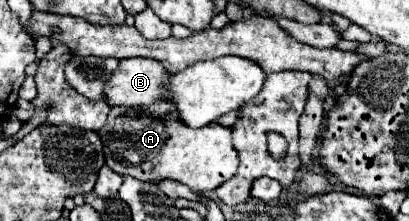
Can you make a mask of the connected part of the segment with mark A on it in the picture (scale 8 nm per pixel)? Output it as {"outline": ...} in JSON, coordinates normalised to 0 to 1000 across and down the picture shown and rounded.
{"outline":[[[408,452],[374,462],[369,480],[355,489],[271,489],[267,543],[247,579],[242,615],[252,633],[262,751],[296,796],[325,796],[350,824],[384,824],[399,805],[418,805],[462,842],[472,869],[501,878],[526,860],[550,814],[560,814],[570,778],[579,778],[584,742],[584,706],[565,633],[565,579],[540,570],[531,552],[506,561],[496,579],[462,579],[457,561],[443,561],[443,543],[433,543],[433,489],[423,489],[423,471],[413,471]]]}

